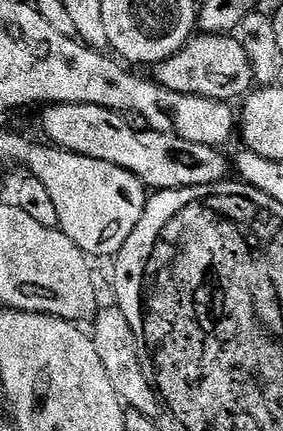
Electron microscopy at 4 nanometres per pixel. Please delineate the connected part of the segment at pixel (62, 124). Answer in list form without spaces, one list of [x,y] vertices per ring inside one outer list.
[[[54,103],[46,106],[42,111],[45,111],[41,115],[41,127],[45,130],[46,135],[44,138],[52,146],[83,157],[107,161],[111,165],[119,165],[135,177],[139,177],[146,188],[152,189],[154,192],[174,191],[180,187],[202,187],[212,183],[223,183],[230,178],[230,160],[224,159],[218,148],[183,141],[183,137],[175,137],[171,133],[159,133],[148,129],[136,131],[133,127],[124,127],[121,124],[122,116],[118,112],[108,111],[105,107],[87,105],[86,103]]]

